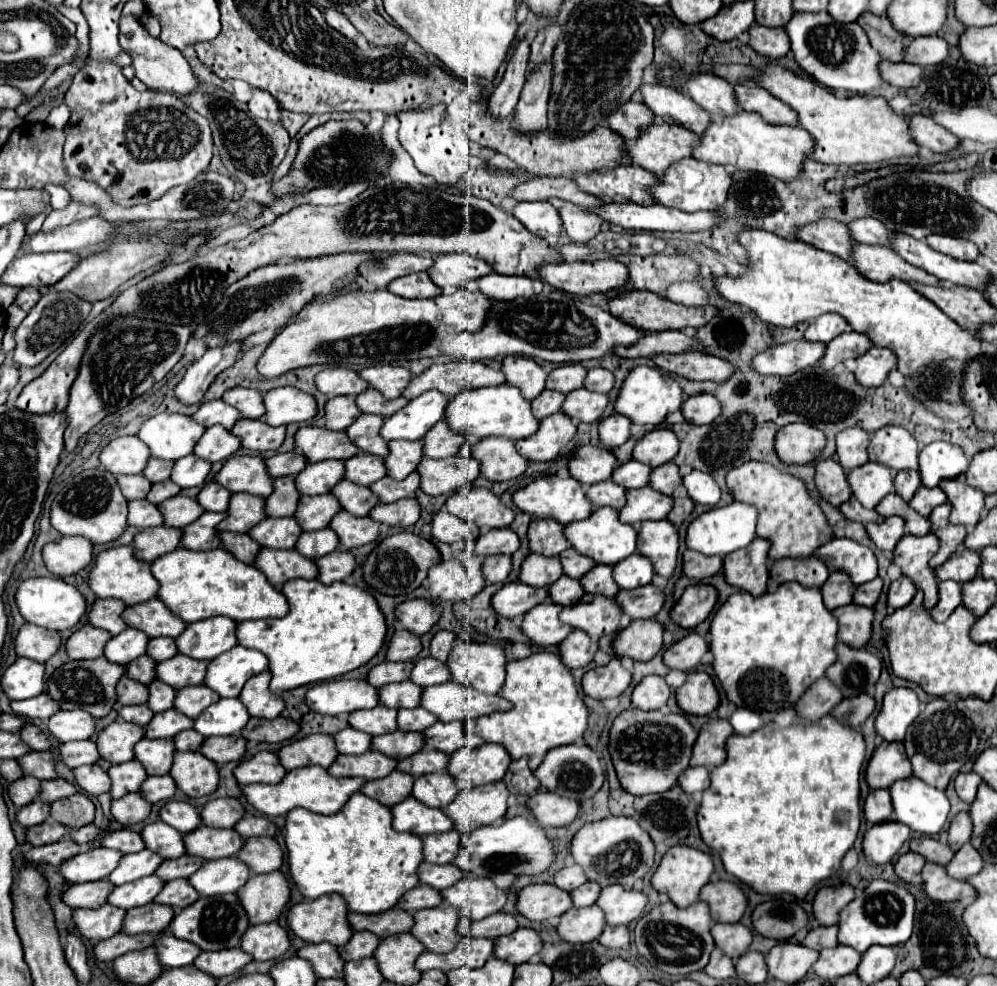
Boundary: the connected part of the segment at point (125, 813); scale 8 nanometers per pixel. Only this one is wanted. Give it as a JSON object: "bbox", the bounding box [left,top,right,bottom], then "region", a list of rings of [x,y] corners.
{"bbox":[111,792,151,826],"region":[[[135,792],[135,794],[127,794],[119,800],[113,800],[111,812],[113,812],[115,820],[121,822],[123,826],[133,826],[137,822],[143,822],[151,814],[151,802],[147,802],[143,798],[143,794]]]}

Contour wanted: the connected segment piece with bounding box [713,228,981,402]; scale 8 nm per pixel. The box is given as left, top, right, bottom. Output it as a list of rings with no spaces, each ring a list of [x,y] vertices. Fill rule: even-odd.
[[[743,228],[737,234],[737,242],[747,252],[747,264],[745,264],[745,270],[737,276],[725,274],[715,278],[713,290],[719,296],[723,296],[733,304],[747,306],[763,322],[773,326],[795,326],[797,322],[809,322],[821,314],[835,312],[843,316],[855,332],[869,336],[869,340],[875,346],[885,346],[893,350],[899,362],[899,370],[905,376],[905,388],[909,390],[909,394],[913,394],[915,398],[939,398],[947,402],[961,402],[959,376],[963,370],[963,362],[967,362],[967,358],[981,354],[979,340],[973,338],[971,332],[965,332],[951,318],[947,318],[931,300],[923,298],[907,282],[895,280],[895,278],[889,282],[867,280],[859,276],[859,272],[853,270],[849,262],[829,252],[813,248],[811,244],[805,244],[801,240],[787,240],[787,238],[775,236],[765,230]]]

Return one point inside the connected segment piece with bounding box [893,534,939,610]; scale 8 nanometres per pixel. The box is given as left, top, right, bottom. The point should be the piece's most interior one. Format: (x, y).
(913, 553)

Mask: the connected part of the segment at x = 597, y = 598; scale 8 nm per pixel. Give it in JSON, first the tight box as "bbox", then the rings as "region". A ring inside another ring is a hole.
{"bbox":[561,594,623,640],"region":[[[593,594],[591,602],[567,606],[561,612],[561,620],[565,624],[587,632],[595,640],[607,634],[615,634],[619,630],[621,616],[623,610],[615,598],[603,598],[603,594]]]}

